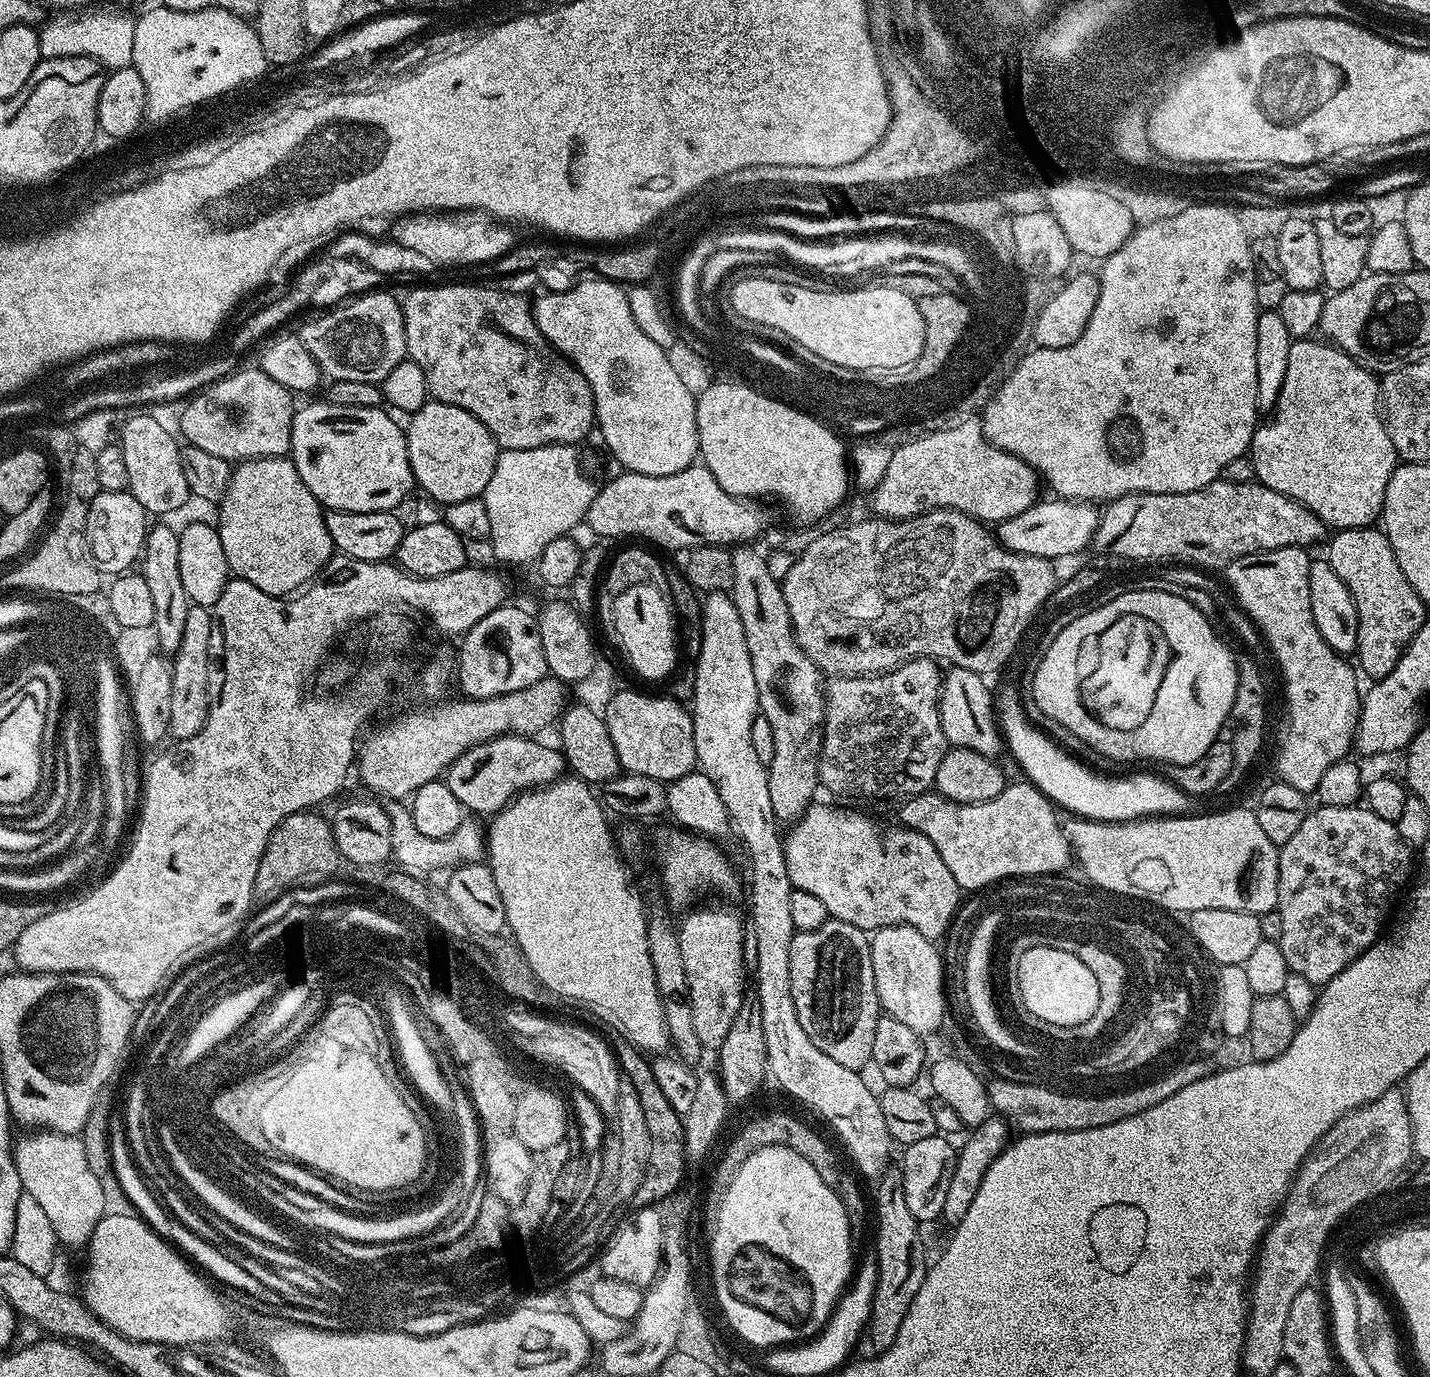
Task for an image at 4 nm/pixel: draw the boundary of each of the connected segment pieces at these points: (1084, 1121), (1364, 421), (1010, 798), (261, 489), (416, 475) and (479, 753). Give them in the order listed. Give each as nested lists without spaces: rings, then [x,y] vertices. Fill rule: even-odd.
[[[1192,1064],[1178,1070],[1169,1081],[1156,1083],[1152,1088],[1140,1088],[1140,1092],[1129,1092],[1128,1096],[1116,1096],[1116,1100],[1076,1100],[1076,1096],[1056,1096],[1056,1092],[1040,1092],[1040,1088],[1015,1088],[1014,1083],[988,1084],[988,1101],[992,1104],[992,1112],[999,1114],[1011,1125],[1017,1124],[1021,1133],[1028,1128],[1088,1128],[1088,1124],[1108,1124],[1108,1120],[1130,1118],[1134,1114],[1142,1114],[1142,1110],[1150,1110],[1150,1106],[1158,1106],[1158,1102],[1166,1102],[1170,1094],[1178,1094],[1190,1082],[1198,1082],[1203,1077],[1204,1068],[1200,1064]]]
[[[1296,338],[1290,346],[1290,362],[1286,362],[1286,378],[1282,382],[1282,390],[1276,399],[1276,407],[1270,418],[1259,425],[1256,433],[1252,435],[1252,447],[1250,459],[1256,471],[1256,480],[1266,485],[1270,490],[1278,490],[1278,494],[1286,494],[1297,500],[1306,510],[1318,514],[1322,522],[1329,529],[1339,530],[1341,528],[1366,528],[1375,525],[1381,519],[1384,511],[1384,499],[1386,498],[1386,486],[1394,474],[1398,457],[1394,450],[1394,442],[1390,442],[1388,428],[1384,424],[1382,415],[1382,397],[1380,394],[1380,380],[1372,372],[1366,369],[1352,356],[1348,356],[1335,344],[1325,342],[1320,338]]]
[[[1009,783],[1002,790],[1002,794],[998,794],[998,798],[990,798],[990,802],[981,804],[959,804],[946,799],[935,790],[924,792],[921,796],[909,796],[899,805],[899,823],[934,842],[934,850],[942,854],[942,862],[946,862],[950,874],[954,874],[954,882],[958,882],[962,890],[984,888],[995,880],[1006,879],[1007,876],[1035,878],[1048,873],[1063,873],[1064,867],[1073,863],[1074,853],[1062,827],[1062,820],[1060,824],[1059,818],[1056,817],[1057,809],[1035,784],[1023,783]]]
[[[263,456],[257,460],[239,461],[232,469],[232,477],[224,499],[218,505],[218,527],[222,538],[222,550],[226,550],[229,573],[237,580],[250,582],[271,596],[291,597],[313,583],[323,573],[334,545],[330,530],[326,530],[325,509],[310,494],[310,486],[302,482],[302,474],[288,456]]]
[[[429,399],[417,412],[411,413],[409,420],[412,421],[406,424],[406,435],[410,470],[419,491],[421,488],[440,506],[483,497],[502,451],[490,430],[486,430],[474,414],[434,399]]]
[[[500,736],[466,749],[446,771],[446,783],[454,798],[469,813],[491,818],[512,803],[522,792],[545,788],[561,779],[566,772],[564,753],[559,747],[539,744],[539,739],[526,736]]]

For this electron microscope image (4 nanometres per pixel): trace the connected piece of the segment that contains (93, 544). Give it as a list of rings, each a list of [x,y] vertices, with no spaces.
[[[100,491],[89,504],[86,516],[85,536],[89,542],[93,562],[101,573],[124,574],[128,568],[141,559],[144,551],[144,540],[148,537],[150,527],[149,513],[144,511],[142,502],[134,498],[129,491]]]

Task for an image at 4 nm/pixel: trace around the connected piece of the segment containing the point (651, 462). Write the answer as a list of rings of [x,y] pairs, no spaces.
[[[591,278],[592,280],[581,279],[576,282],[572,288],[565,292],[545,291],[542,296],[534,300],[534,311],[536,313],[536,325],[538,330],[542,330],[544,339],[572,363],[576,369],[582,373],[590,382],[590,390],[594,394],[594,402],[596,403],[596,424],[598,432],[600,428],[600,436],[604,439],[606,447],[612,451],[612,456],[621,465],[621,469],[629,472],[637,472],[638,474],[650,474],[651,476],[665,476],[666,474],[678,474],[682,470],[691,468],[697,459],[700,451],[700,439],[698,438],[698,426],[696,425],[696,396],[694,392],[688,389],[686,381],[680,377],[678,369],[672,365],[672,360],[668,357],[669,353],[662,346],[658,346],[658,342],[654,342],[647,334],[642,334],[642,326],[638,326],[638,322],[634,322],[634,314],[630,314],[630,302],[628,301],[628,293],[615,280],[606,280],[603,278]]]

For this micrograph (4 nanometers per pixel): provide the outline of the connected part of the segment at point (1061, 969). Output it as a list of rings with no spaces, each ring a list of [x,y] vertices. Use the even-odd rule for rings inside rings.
[[[1036,948],[1026,950],[1017,962],[1015,987],[1023,986],[1024,999],[1033,1012],[1046,1017],[1046,1022],[1056,1026],[1072,1027],[1086,1022],[1100,1010],[1098,982],[1094,973],[1086,967],[1082,958],[1056,948]]]

